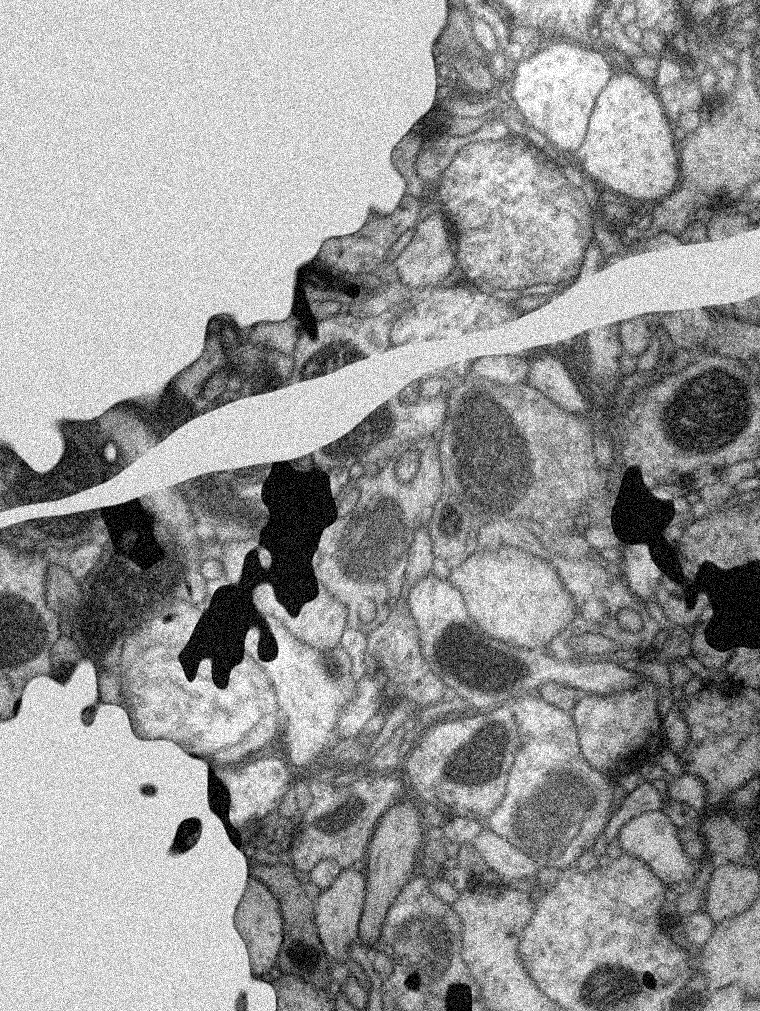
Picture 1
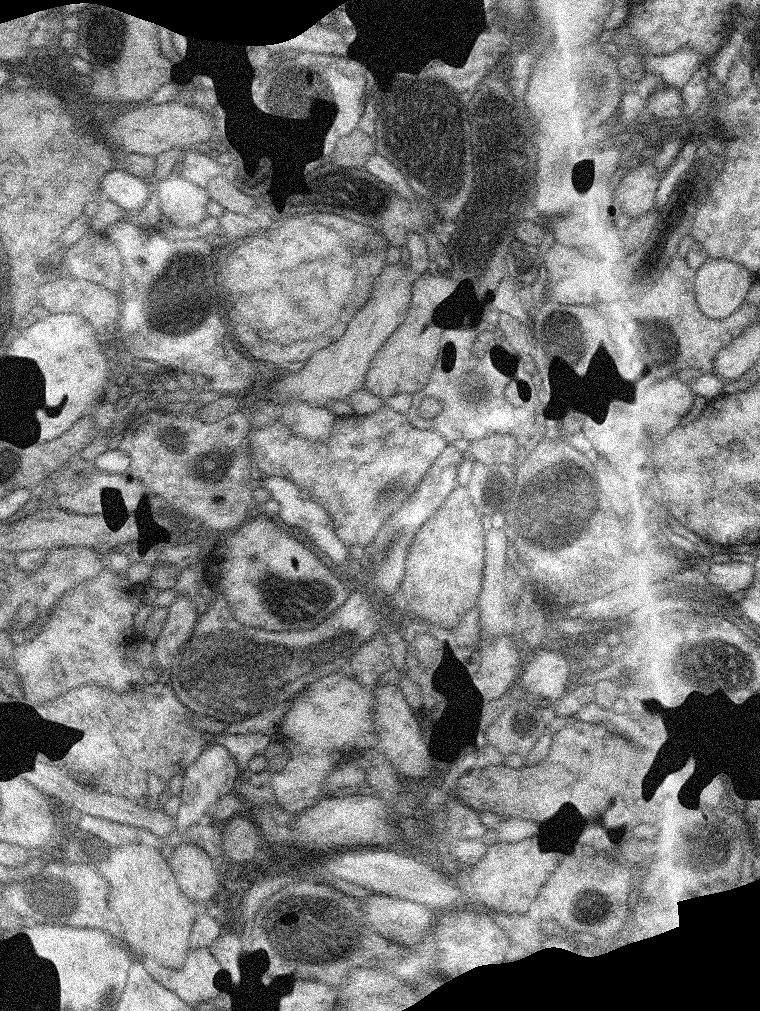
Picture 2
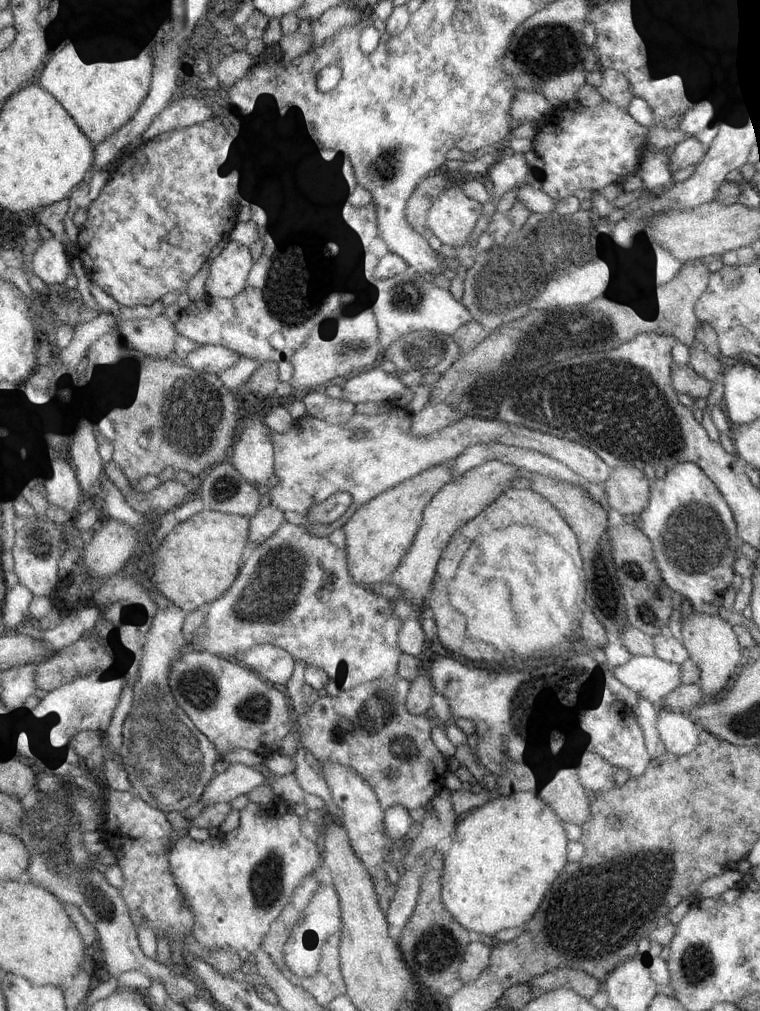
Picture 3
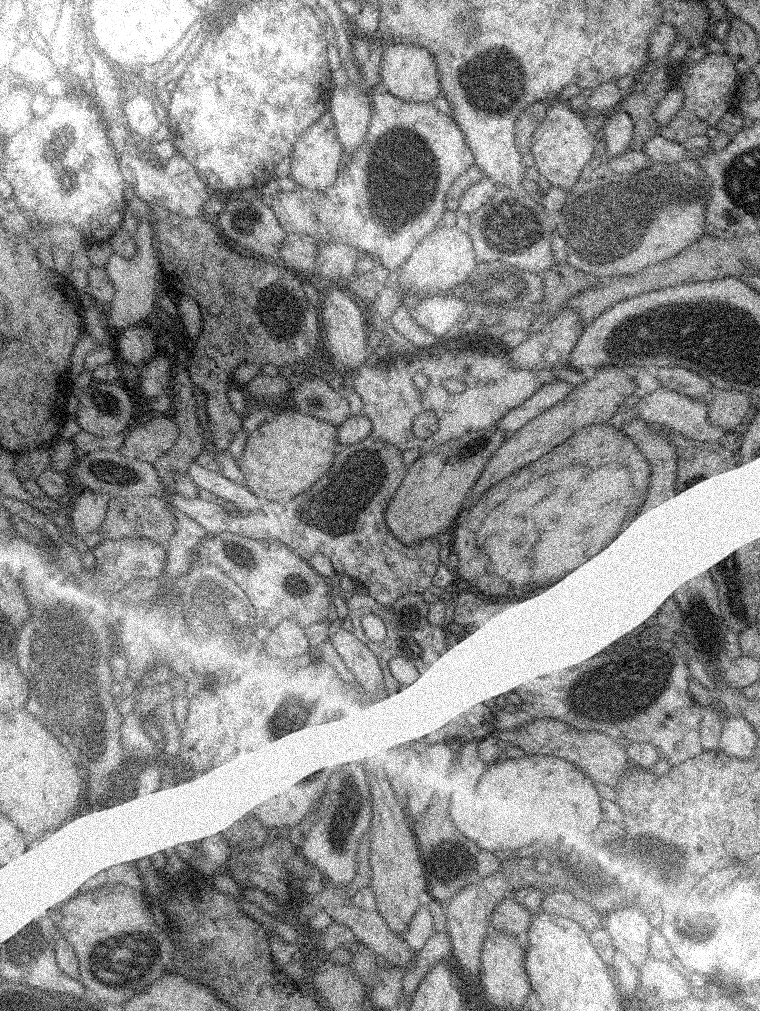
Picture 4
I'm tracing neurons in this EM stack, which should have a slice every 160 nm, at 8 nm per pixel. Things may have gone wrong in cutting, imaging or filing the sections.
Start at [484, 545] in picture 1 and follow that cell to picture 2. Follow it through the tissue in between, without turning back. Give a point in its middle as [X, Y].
[497, 618]

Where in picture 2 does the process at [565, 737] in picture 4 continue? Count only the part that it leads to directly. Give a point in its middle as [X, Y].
[101, 309]

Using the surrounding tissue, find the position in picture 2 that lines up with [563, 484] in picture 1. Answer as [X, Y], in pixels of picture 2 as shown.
[560, 588]

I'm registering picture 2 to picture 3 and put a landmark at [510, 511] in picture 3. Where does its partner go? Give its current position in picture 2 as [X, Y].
[366, 257]

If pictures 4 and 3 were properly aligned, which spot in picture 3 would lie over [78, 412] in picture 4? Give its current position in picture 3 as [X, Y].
[18, 558]

